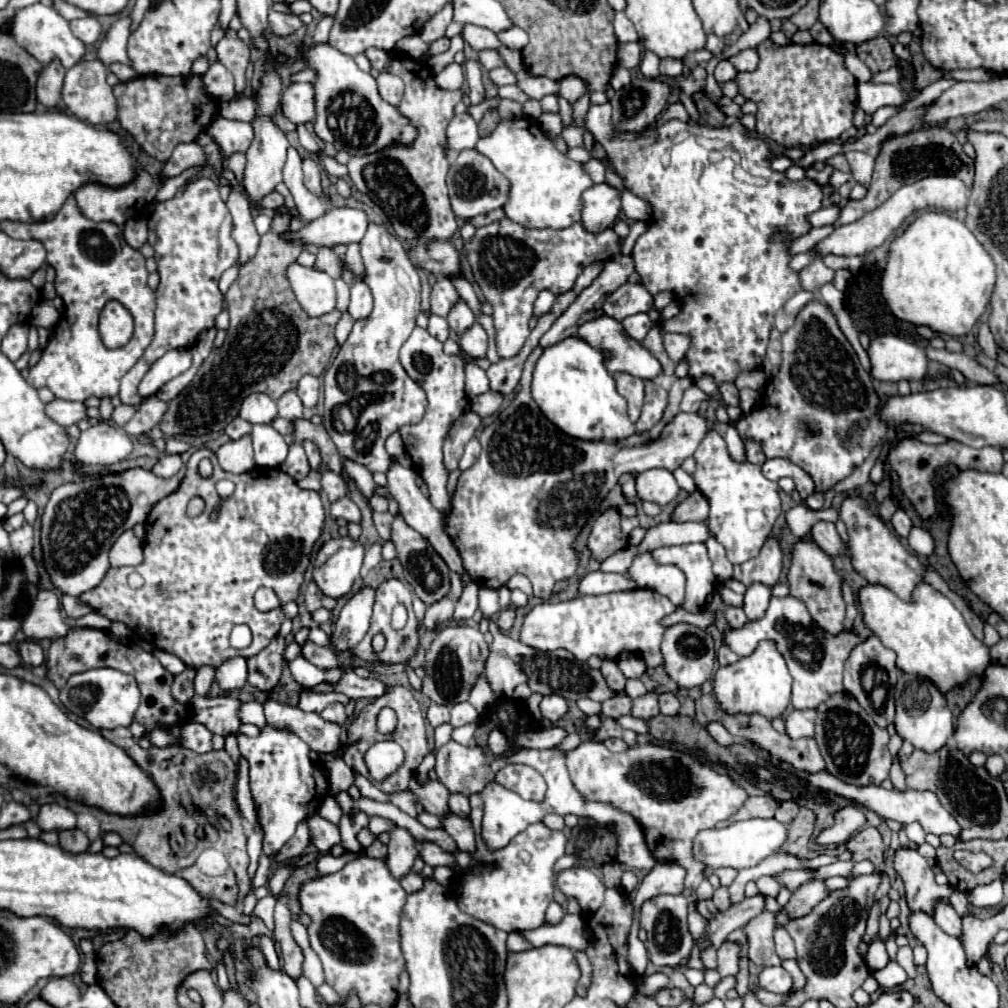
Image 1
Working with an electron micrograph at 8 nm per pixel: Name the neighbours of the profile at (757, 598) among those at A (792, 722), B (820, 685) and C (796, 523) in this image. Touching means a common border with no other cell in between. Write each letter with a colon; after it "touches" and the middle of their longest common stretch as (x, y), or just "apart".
A: apart
B: touches (764, 611)
C: apart

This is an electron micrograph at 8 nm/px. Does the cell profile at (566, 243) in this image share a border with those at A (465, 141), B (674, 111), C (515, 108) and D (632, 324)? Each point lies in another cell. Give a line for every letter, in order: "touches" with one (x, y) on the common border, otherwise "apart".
A: apart
B: apart
C: apart
D: apart

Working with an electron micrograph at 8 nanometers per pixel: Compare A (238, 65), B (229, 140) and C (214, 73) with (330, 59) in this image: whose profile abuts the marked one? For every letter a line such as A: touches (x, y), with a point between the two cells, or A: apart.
A: apart
B: apart
C: apart

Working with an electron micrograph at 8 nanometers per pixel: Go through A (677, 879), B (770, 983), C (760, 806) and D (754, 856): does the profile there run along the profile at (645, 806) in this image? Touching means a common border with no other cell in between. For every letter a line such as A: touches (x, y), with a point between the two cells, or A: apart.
A: touches (678, 864)
B: apart
C: touches (732, 814)
D: touches (691, 846)

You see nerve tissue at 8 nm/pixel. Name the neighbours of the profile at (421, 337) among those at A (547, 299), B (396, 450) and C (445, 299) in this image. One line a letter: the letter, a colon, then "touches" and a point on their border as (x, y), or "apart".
A: apart
B: touches (402, 441)
C: apart

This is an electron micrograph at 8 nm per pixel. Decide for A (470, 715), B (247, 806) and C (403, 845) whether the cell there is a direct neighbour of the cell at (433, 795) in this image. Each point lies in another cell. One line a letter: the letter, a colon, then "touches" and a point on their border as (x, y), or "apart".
A: apart
B: apart
C: apart

